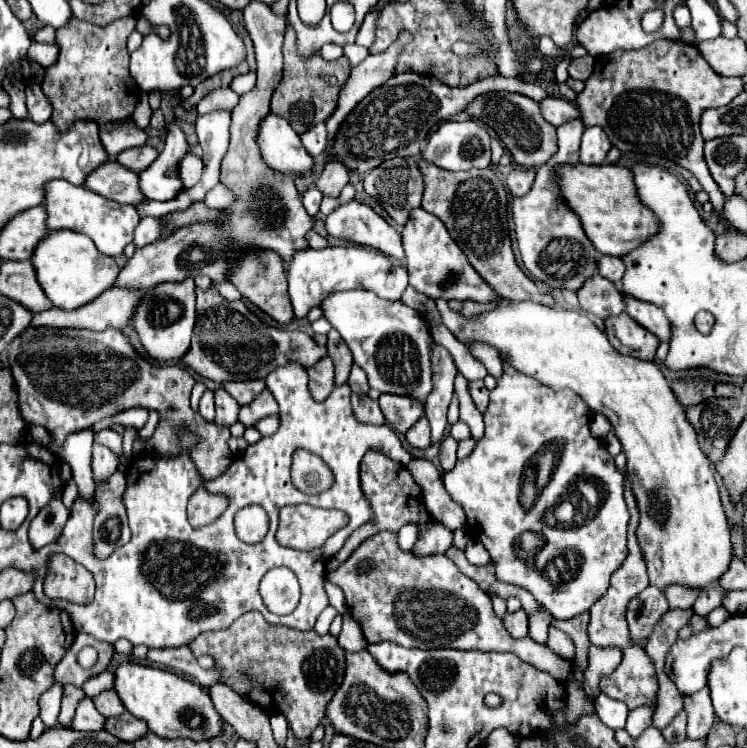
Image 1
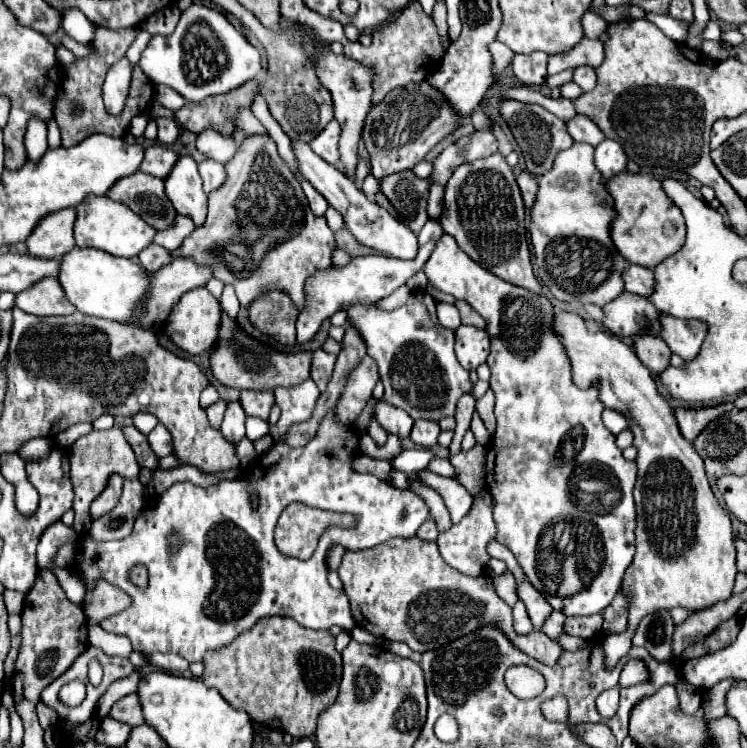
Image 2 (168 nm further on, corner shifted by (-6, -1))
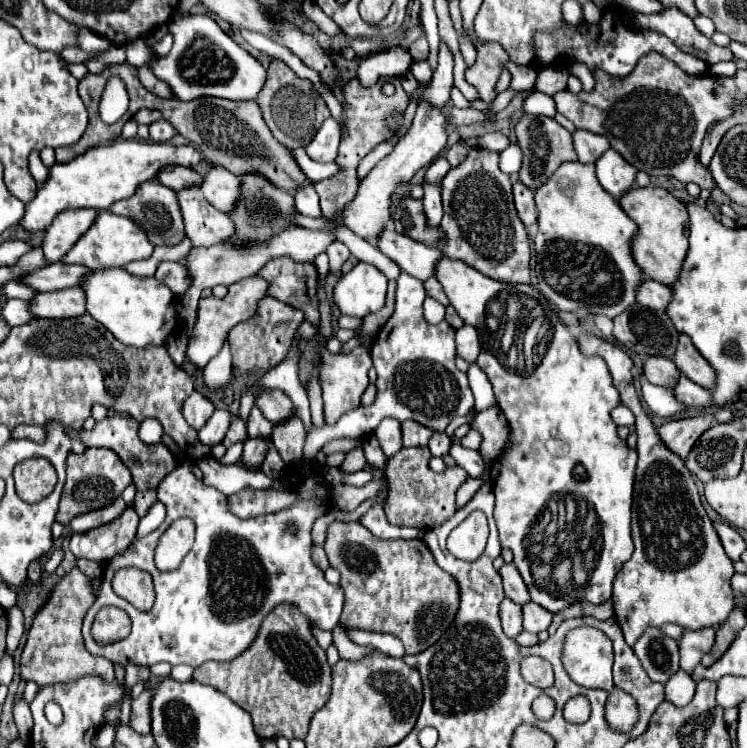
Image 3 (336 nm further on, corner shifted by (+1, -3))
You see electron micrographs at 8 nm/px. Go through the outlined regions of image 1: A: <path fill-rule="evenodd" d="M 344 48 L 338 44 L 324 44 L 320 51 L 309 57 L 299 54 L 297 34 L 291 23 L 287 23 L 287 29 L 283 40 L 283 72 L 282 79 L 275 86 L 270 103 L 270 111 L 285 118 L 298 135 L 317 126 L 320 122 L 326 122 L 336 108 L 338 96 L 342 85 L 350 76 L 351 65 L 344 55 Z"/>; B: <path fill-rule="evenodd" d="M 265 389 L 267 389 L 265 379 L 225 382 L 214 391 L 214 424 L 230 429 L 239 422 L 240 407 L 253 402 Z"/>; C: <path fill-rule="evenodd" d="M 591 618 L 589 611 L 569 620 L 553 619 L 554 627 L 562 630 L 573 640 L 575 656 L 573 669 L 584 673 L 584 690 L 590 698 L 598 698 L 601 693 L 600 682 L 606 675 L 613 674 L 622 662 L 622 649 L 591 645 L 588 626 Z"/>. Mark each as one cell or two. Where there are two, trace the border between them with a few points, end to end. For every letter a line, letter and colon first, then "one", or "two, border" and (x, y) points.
A: two, border (320, 51), (320, 54), (329, 61), (336, 59), (340, 55), (342, 56)
B: two, border (223, 386), (223, 389), (240, 406)
C: two, border (591, 645), (587, 650), (587, 665), (583, 671)

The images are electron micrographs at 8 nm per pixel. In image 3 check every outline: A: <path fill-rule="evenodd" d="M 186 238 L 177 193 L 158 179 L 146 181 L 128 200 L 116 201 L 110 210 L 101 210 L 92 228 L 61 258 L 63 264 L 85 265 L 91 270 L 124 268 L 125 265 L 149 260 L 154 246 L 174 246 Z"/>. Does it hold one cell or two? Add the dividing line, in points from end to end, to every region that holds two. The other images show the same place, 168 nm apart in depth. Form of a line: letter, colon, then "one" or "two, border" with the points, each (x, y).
A: two, border (109, 210), (115, 214), (126, 216), (137, 224), (144, 231), (153, 246)

